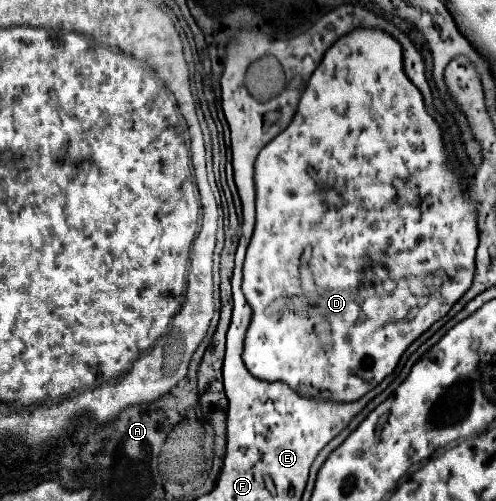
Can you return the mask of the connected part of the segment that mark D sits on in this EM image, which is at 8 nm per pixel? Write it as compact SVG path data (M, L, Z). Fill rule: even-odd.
M362 26L354 28L344 38L338 38L328 48L320 66L310 76L308 86L300 98L298 110L296 110L292 122L288 124L288 128L284 132L280 132L272 142L268 142L260 150L260 154L256 158L256 166L254 166L254 182L256 223L250 246L246 250L244 268L242 268L244 270L242 292L246 296L246 302L252 308L252 322L246 330L244 350L242 350L244 366L258 380L286 382L296 394L306 396L310 400L320 400L320 402L322 400L324 402L360 400L366 392L370 392L374 386L378 386L388 374L392 374L392 370L396 368L396 364L400 360L400 354L404 354L404 350L420 334L424 334L436 320L444 318L448 314L448 310L468 292L468 288L472 286L472 280L474 280L474 272L476 272L474 256L476 256L476 248L478 248L478 240L480 240L476 204L470 200L470 196L466 192L462 192L460 178L456 176L454 168L448 162L440 124L430 116L430 112L424 106L424 98L422 98L420 90L410 82L410 78L404 72L400 42L380 28L362 28ZM310 166L316 170L316 176L320 182L330 182L330 190L334 190L342 196L342 200L344 200L342 208L324 206L324 196L308 174ZM394 180L412 182L414 186L418 186L424 200L418 200L416 206L400 204ZM292 216L296 216L298 220L292 222ZM308 244L312 246L310 260L308 260ZM410 274L418 276L418 280L422 280L422 290L410 288L410 284L408 284Z

